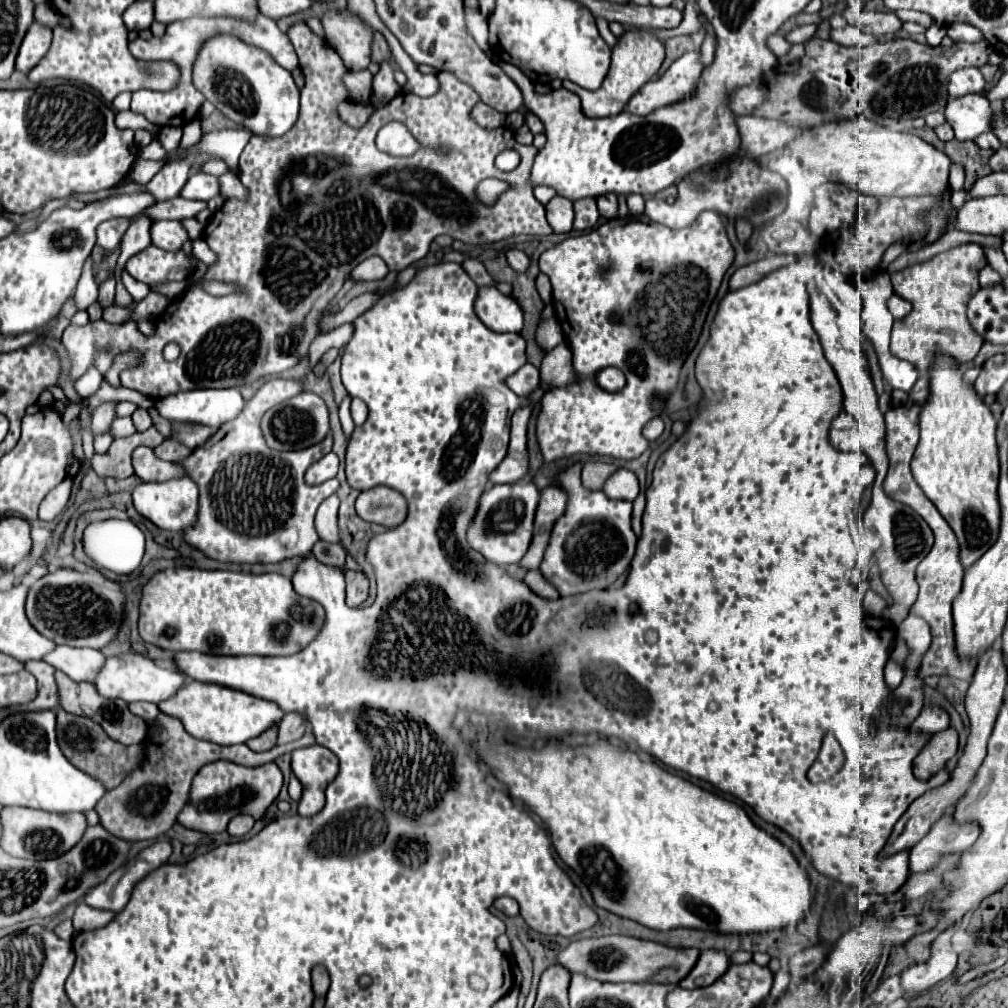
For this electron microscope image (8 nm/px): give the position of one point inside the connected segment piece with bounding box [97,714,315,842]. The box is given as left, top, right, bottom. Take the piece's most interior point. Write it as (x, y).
(174, 757)

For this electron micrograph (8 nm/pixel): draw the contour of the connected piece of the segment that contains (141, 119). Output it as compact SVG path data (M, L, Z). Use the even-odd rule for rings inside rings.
M117 112L115 116L115 124L119 128L131 128L131 130L146 129L151 130L153 133L158 133L160 127L151 124L144 116L134 112Z

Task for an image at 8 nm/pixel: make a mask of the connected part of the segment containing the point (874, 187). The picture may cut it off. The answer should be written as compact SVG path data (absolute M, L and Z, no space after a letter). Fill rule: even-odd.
M867 118L833 122L805 130L789 148L799 160L831 182L847 184L867 196L939 196L949 190L949 156L915 134L891 132Z

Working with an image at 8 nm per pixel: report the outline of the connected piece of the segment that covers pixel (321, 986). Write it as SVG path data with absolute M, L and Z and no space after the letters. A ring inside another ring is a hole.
M321 966L313 968L313 992L315 992L315 996L325 996L327 988L329 988L329 974L327 974L327 970L321 968Z

